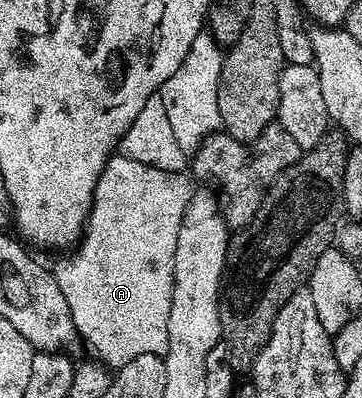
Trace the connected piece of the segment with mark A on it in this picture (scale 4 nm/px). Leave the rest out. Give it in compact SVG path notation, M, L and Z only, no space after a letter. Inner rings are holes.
M120 156L110 158L99 176L99 184L93 193L93 207L89 209L89 221L85 223L79 245L65 256L70 258L52 267L59 289L67 300L67 308L71 308L71 320L80 341L85 341L106 367L120 368L135 360L135 356L164 356L167 352L167 320L173 303L175 240L191 197L188 177L190 175L185 172L163 172L163 168L139 164L139 160L127 160Z

